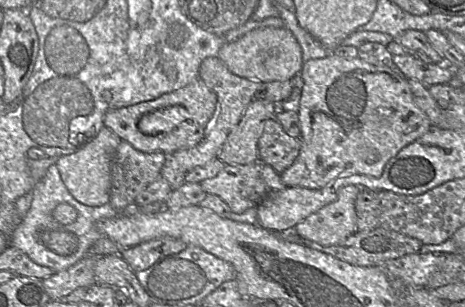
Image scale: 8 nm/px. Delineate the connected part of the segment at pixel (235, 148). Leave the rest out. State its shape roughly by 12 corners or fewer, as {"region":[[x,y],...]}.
{"region":[[254,99],[217,158],[259,161],[258,141],[278,104]]}

